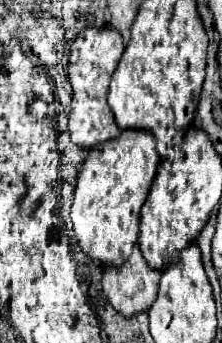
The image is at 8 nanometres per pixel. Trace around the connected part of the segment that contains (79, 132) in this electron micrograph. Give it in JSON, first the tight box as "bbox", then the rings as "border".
{"bbox":[69,27,123,149],"border":[[[85,27],[83,33],[73,41],[69,47],[69,81],[73,85],[73,101],[71,101],[71,115],[69,115],[69,131],[71,141],[81,149],[93,149],[99,143],[115,139],[121,131],[115,123],[113,111],[107,103],[107,91],[111,73],[117,69],[119,59],[123,55],[123,39],[119,31],[111,27]]]}

